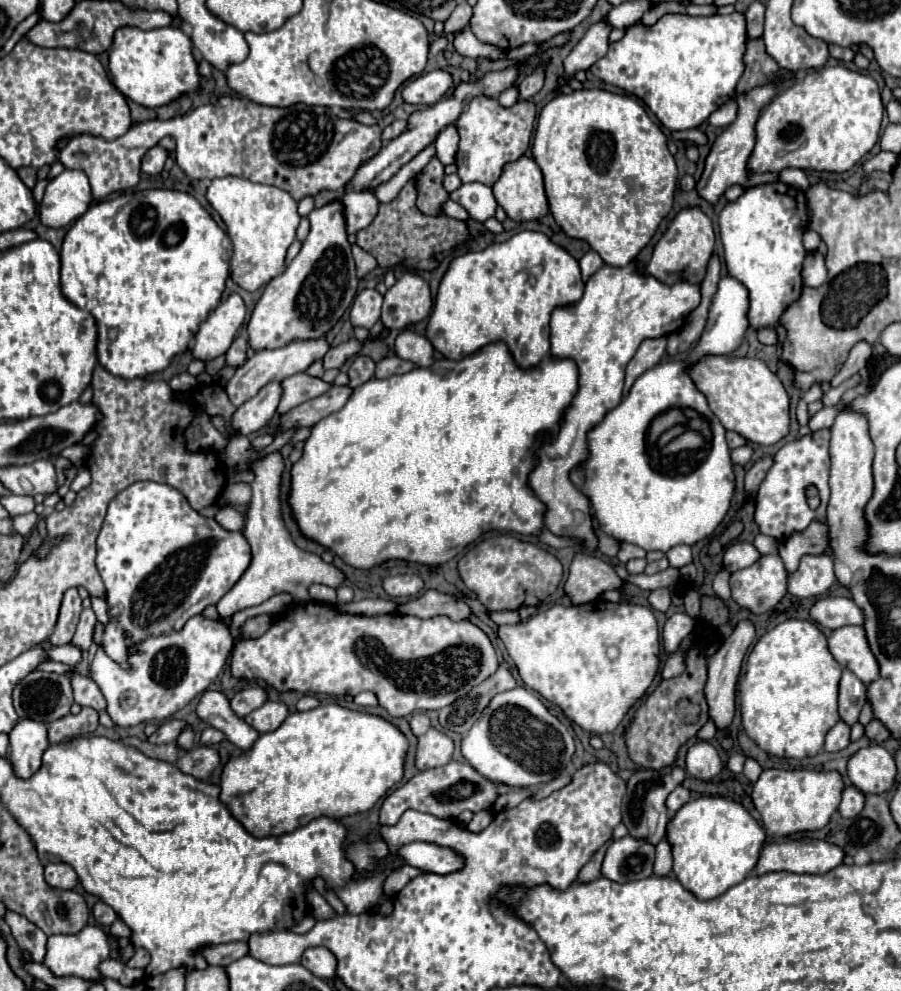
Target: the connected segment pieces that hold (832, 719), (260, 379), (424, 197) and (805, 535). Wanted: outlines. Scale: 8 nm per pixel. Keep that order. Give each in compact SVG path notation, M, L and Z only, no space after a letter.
M788 619L760 637L738 679L742 727L756 745L776 757L804 759L824 747L826 733L840 721L838 683L842 667L828 651L824 633L804 619Z
M320 337L320 339L294 339L288 345L278 347L278 349L262 349L262 351L256 351L254 357L250 357L246 361L246 365L242 369L238 369L234 373L234 377L226 383L226 393L228 393L230 401L236 407L240 407L248 399L252 399L266 383L270 383L274 379L282 381L282 379L286 379L286 377L290 377L294 373L306 371L308 365L314 363L316 359L322 359L328 349L330 349L330 343L326 341L326 337Z
M432 157L430 163L416 175L416 207L426 215L442 215L440 205L448 199L446 189L442 187L444 165Z
M812 521L804 531L792 533L786 541L780 543L778 553L788 567L788 573L794 573L804 555L822 555L830 551L830 529L826 521Z

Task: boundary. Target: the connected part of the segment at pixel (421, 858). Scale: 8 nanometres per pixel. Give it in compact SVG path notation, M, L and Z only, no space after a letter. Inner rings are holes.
M428 841L406 843L394 855L402 859L402 865L418 867L422 873L436 873L436 875L448 875L464 869L466 865L464 857L458 855L454 849Z

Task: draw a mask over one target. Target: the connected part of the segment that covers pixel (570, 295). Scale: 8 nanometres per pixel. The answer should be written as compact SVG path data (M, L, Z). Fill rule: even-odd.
M520 231L508 241L452 259L436 293L426 339L444 357L456 361L470 355L472 347L504 341L516 363L528 369L550 353L552 309L578 301L582 293L578 261L544 233Z

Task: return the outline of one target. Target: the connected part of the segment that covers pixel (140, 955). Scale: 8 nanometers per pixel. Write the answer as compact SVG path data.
M136 949L132 959L126 963L128 967L138 967L138 969L144 969L146 965L150 963L150 953L146 953L146 949Z

